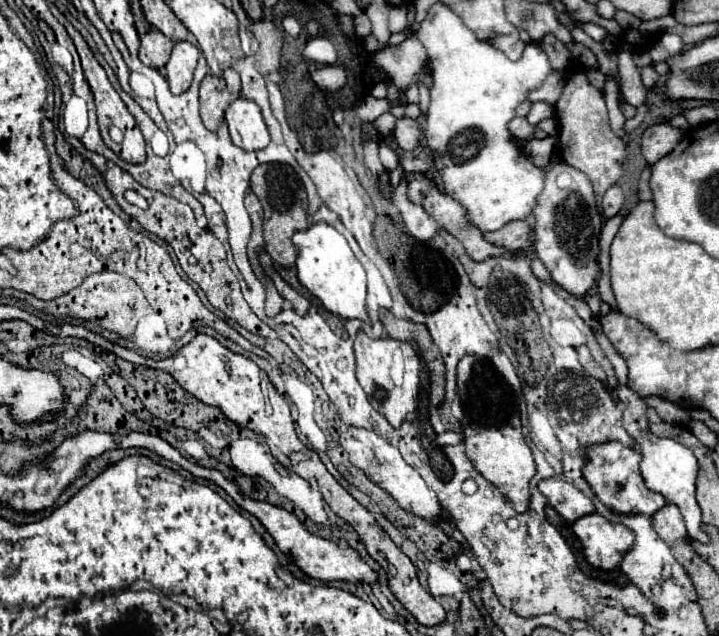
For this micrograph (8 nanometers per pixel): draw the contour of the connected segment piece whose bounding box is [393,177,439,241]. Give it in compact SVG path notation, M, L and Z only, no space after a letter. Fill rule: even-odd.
M405 177L399 181L397 187L393 187L393 205L399 209L407 231L415 239L427 241L427 239L431 239L437 233L437 229L439 229L437 221L421 205L413 203L407 197L407 179Z

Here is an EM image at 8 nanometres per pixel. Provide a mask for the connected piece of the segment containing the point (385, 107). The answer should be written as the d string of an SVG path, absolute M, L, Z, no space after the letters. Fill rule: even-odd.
M365 99L357 107L357 115L361 117L361 121L375 121L379 115L387 113L389 109L391 105L387 99Z

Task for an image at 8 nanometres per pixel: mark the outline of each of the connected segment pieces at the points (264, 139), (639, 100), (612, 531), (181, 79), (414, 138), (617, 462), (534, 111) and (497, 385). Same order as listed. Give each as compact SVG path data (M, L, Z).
M239 97L227 107L225 119L229 123L229 133L235 145L243 147L245 151L257 151L267 147L269 131L257 103Z
M621 51L617 53L619 59L619 75L621 75L621 91L623 97L629 105L643 105L645 103L645 87L641 83L641 75L639 75L639 67L635 65L633 57L629 51Z
M599 513L583 515L573 521L573 533L583 543L587 561L601 569L615 569L619 559L631 549L635 537L621 523L613 523Z
M179 41L173 45L171 57L165 65L165 71L167 71L165 77L169 81L173 95L179 95L189 89L193 81L193 71L197 67L197 59L199 59L199 49L193 43Z
M401 117L397 119L395 123L395 139L397 139L397 145L405 151L411 151L417 147L419 143L419 125L415 119L409 119L409 117Z
M609 441L609 443L601 443L601 445L595 445L589 449L583 477L587 479L587 483L599 497L599 501L603 505L607 505L611 511L627 513L627 515L637 515L637 513L653 515L663 505L667 505L667 501L663 495L647 489L643 477L639 473L639 463L641 463L641 455L635 449L625 447L617 441Z
M539 101L539 103L533 103L533 107L531 107L529 115L527 115L527 121L537 125L541 119L547 119L547 117L553 117L553 115L555 115L555 107L549 105L549 103Z
M465 355L457 365L457 389L463 407L463 443L473 467L513 503L515 511L529 507L529 481L535 475L535 463L529 445L521 433L517 395L509 383L499 379L489 359Z

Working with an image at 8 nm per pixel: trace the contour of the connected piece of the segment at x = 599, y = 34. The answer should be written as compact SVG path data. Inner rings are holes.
M585 23L585 25L581 25L583 27L583 31L591 37L591 39L595 39L595 41L605 41L607 37L609 37L609 31L605 29L605 27L599 27L599 25L595 25L595 23Z

